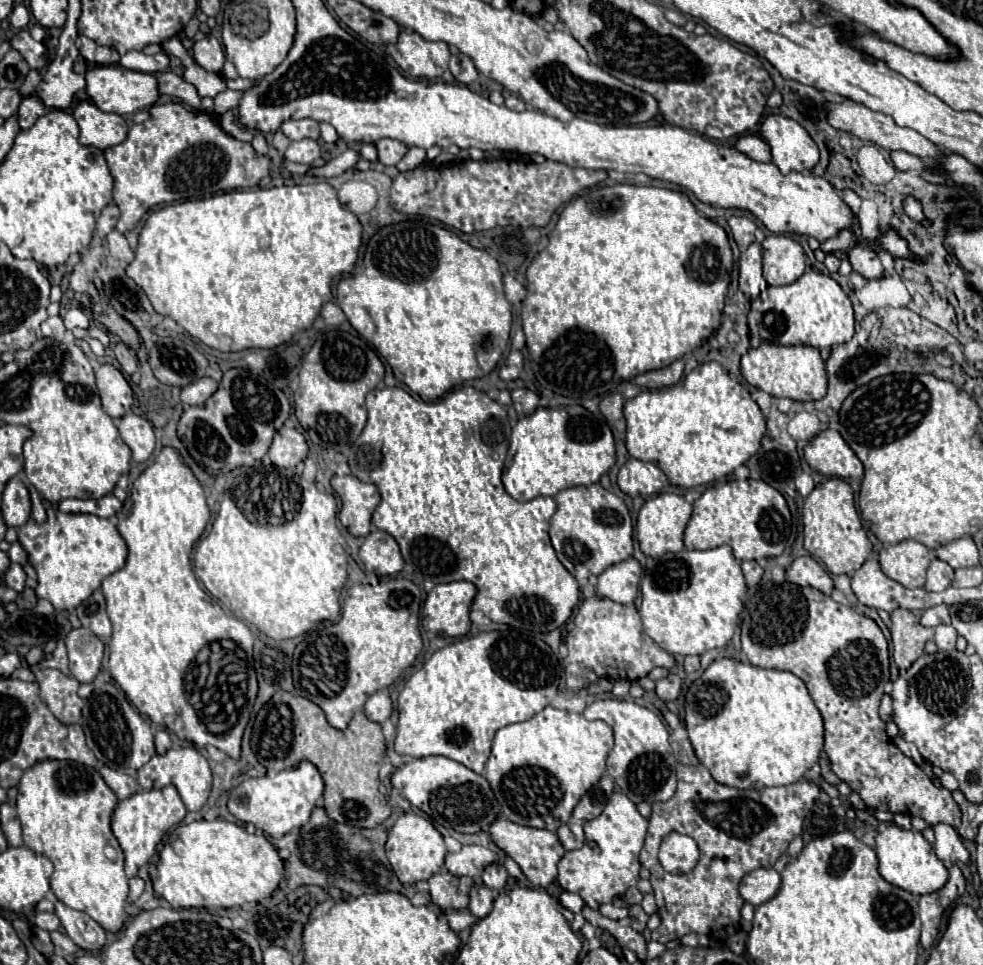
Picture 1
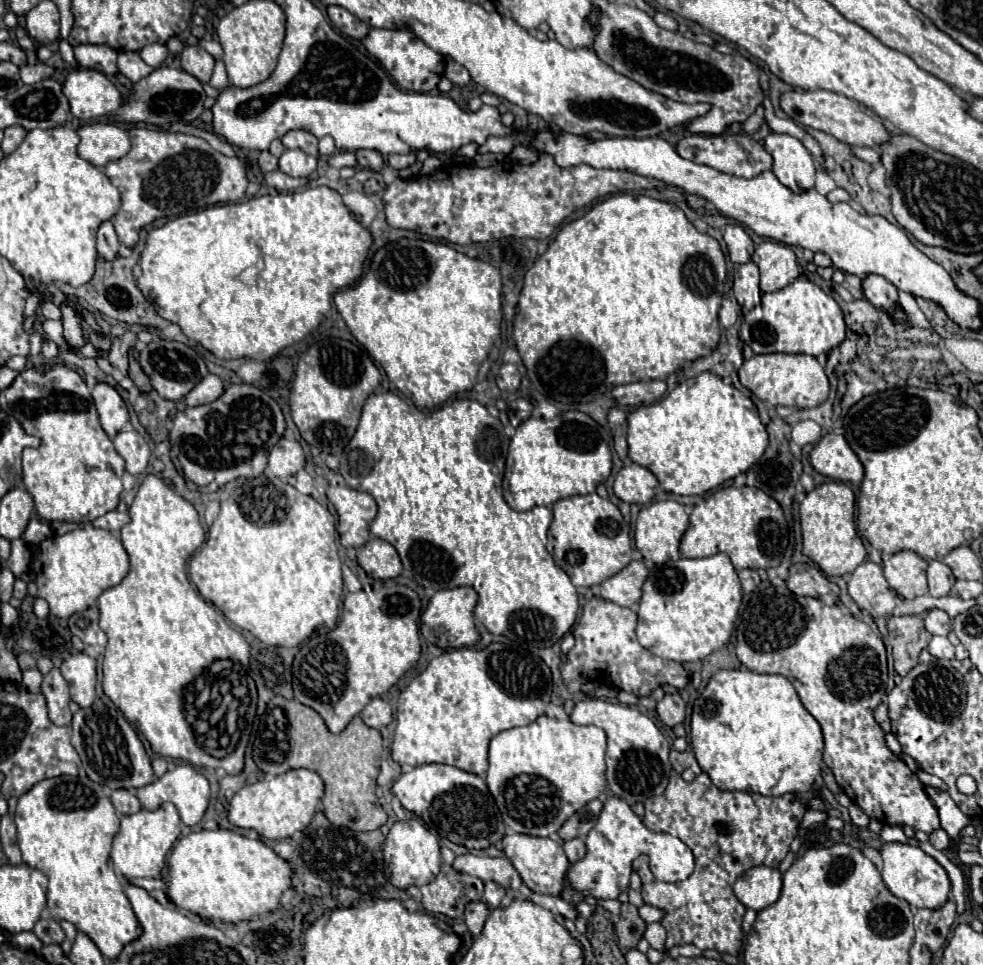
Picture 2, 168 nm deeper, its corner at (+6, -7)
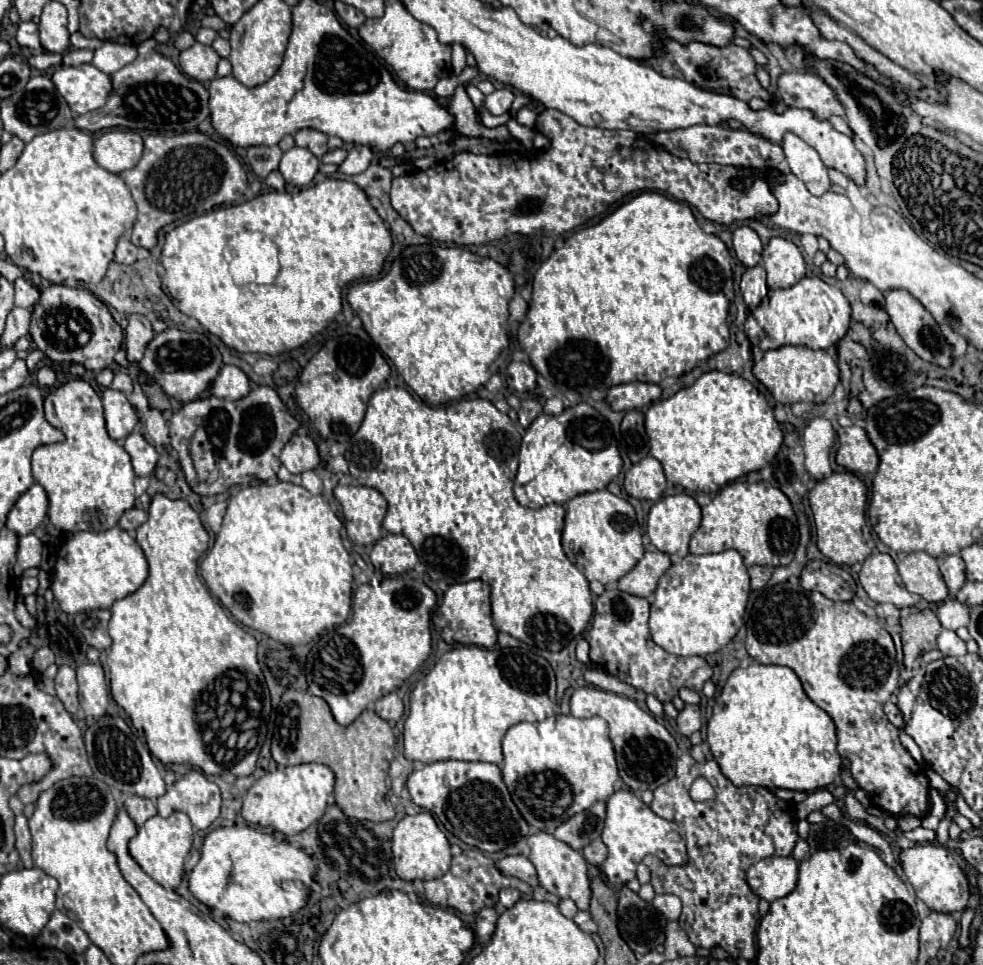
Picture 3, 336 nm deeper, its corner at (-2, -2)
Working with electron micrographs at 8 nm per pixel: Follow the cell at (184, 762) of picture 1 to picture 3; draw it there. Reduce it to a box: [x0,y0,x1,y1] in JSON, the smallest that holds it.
[156,770,220,830]

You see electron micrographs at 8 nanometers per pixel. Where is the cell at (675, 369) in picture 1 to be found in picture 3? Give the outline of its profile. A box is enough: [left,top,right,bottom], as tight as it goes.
[606,382,660,412]

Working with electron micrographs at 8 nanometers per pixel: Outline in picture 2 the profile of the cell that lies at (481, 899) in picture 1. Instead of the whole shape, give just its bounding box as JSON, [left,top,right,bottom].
[464,901,490,937]

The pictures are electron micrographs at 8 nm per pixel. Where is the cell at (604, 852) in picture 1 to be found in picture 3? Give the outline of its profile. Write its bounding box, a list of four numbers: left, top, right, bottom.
[600,790,686,886]

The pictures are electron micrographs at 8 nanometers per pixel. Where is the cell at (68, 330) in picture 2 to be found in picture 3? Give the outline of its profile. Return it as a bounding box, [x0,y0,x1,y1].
[28,284,124,372]

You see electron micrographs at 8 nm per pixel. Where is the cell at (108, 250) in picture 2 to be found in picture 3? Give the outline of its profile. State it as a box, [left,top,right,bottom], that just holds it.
[114,238,138,264]

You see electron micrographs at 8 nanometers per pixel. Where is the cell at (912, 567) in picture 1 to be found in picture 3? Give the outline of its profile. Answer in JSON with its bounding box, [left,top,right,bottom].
[898,552,948,604]

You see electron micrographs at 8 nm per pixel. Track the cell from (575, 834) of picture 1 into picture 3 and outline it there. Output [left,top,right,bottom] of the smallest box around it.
[582,838,608,866]

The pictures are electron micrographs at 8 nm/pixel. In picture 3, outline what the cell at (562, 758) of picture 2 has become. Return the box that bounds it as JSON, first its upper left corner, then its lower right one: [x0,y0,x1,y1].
[502,714,620,834]

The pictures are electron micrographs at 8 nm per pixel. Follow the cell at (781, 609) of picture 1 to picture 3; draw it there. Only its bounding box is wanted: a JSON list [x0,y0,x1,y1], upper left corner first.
[746,582,928,816]

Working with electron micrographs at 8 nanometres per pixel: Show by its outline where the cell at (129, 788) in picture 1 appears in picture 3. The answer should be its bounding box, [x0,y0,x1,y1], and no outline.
[124,796,158,826]

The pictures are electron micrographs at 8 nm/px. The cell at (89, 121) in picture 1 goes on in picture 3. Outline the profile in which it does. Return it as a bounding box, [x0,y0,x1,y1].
[94,130,142,174]

